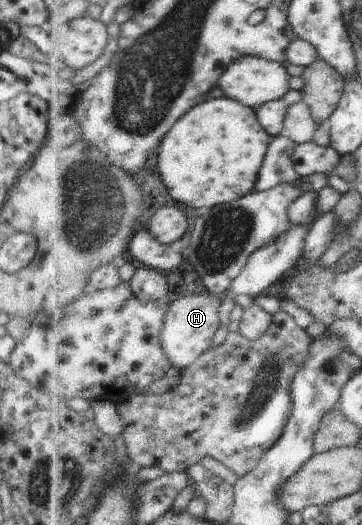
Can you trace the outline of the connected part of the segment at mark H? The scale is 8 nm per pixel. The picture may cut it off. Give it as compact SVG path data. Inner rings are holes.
M206 292L205 295L183 297L172 304L162 333L162 345L174 367L190 368L213 347L222 328L222 303L216 294Z

